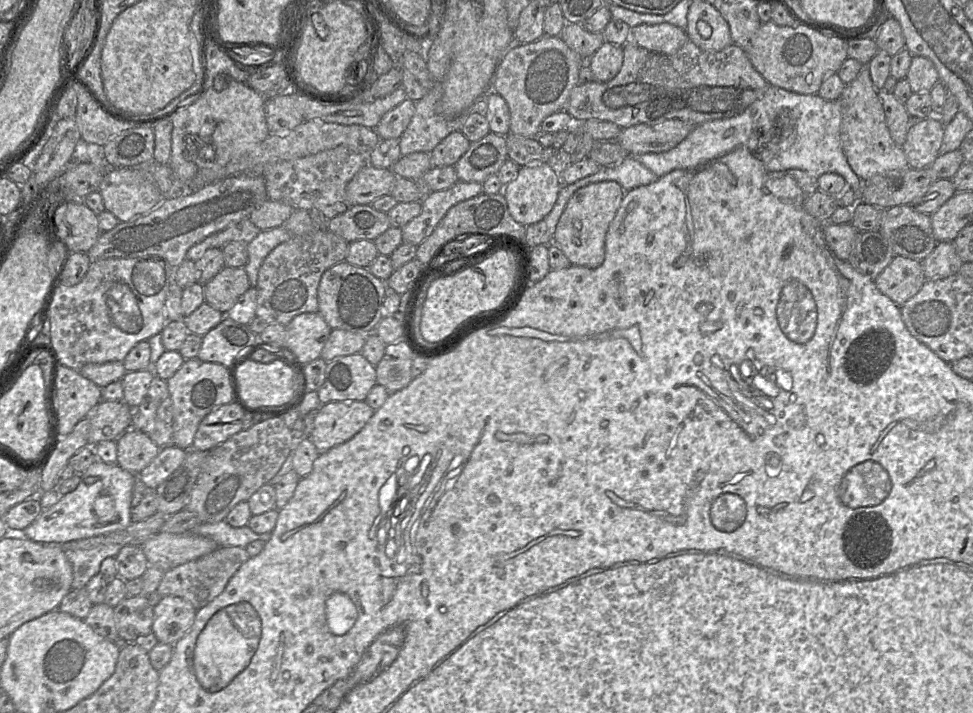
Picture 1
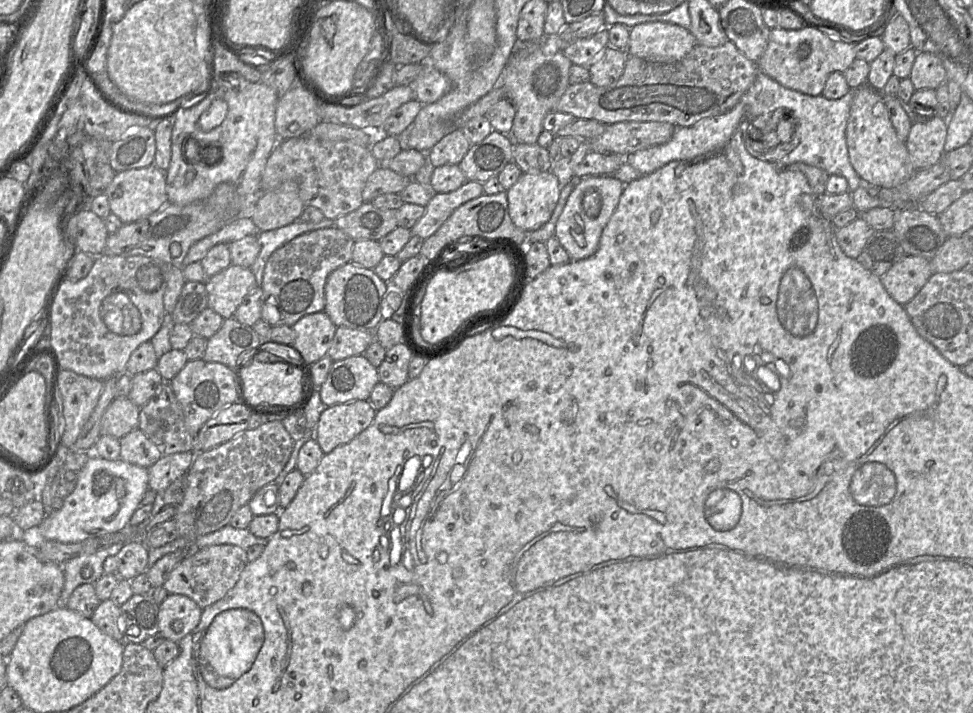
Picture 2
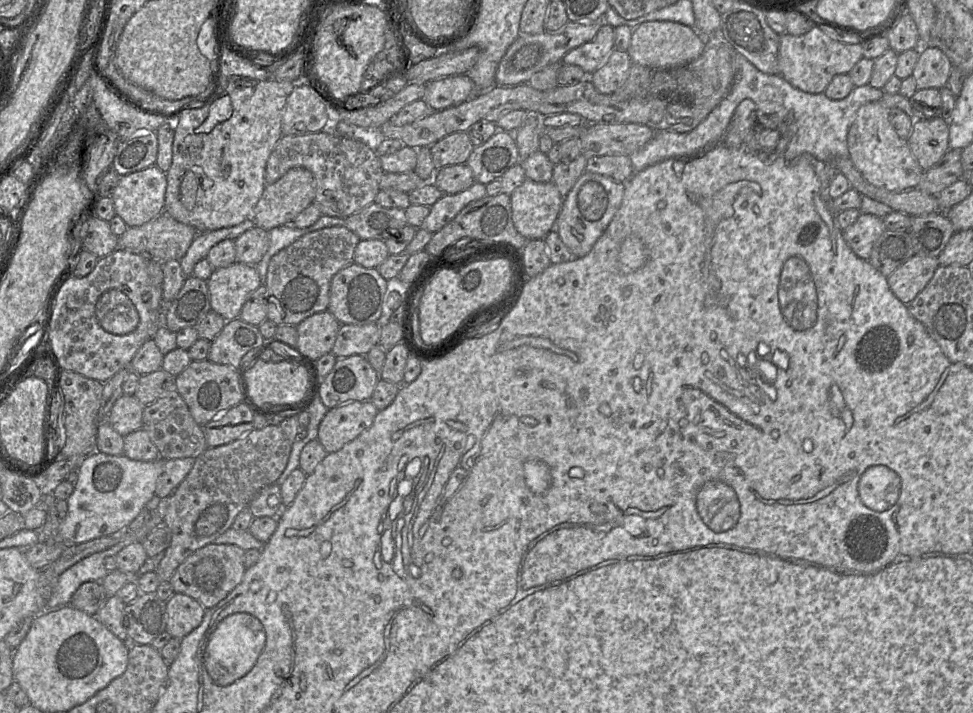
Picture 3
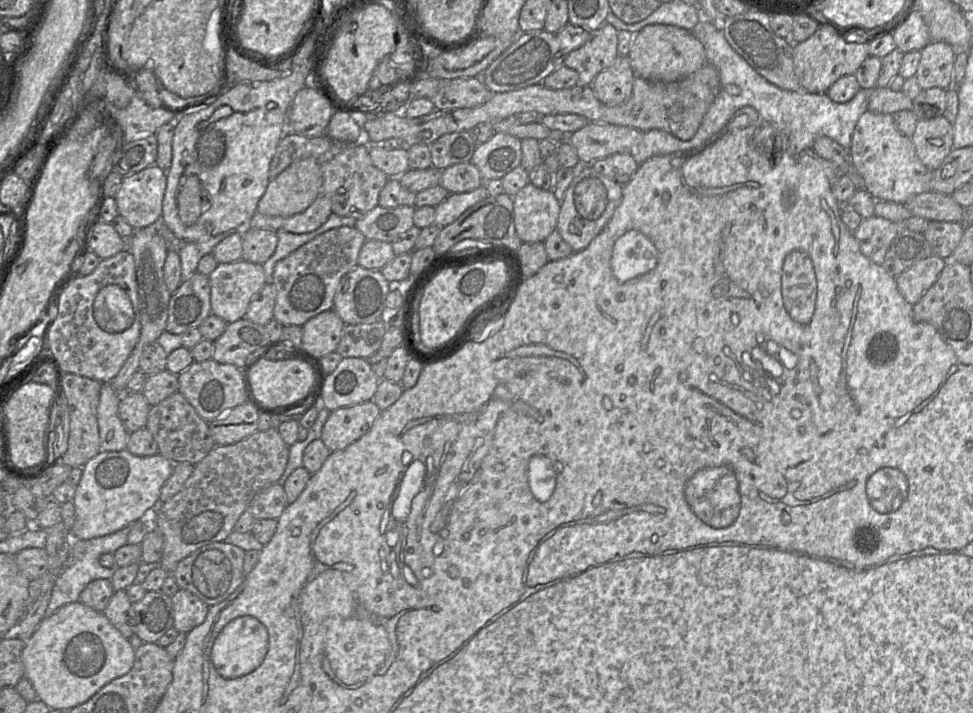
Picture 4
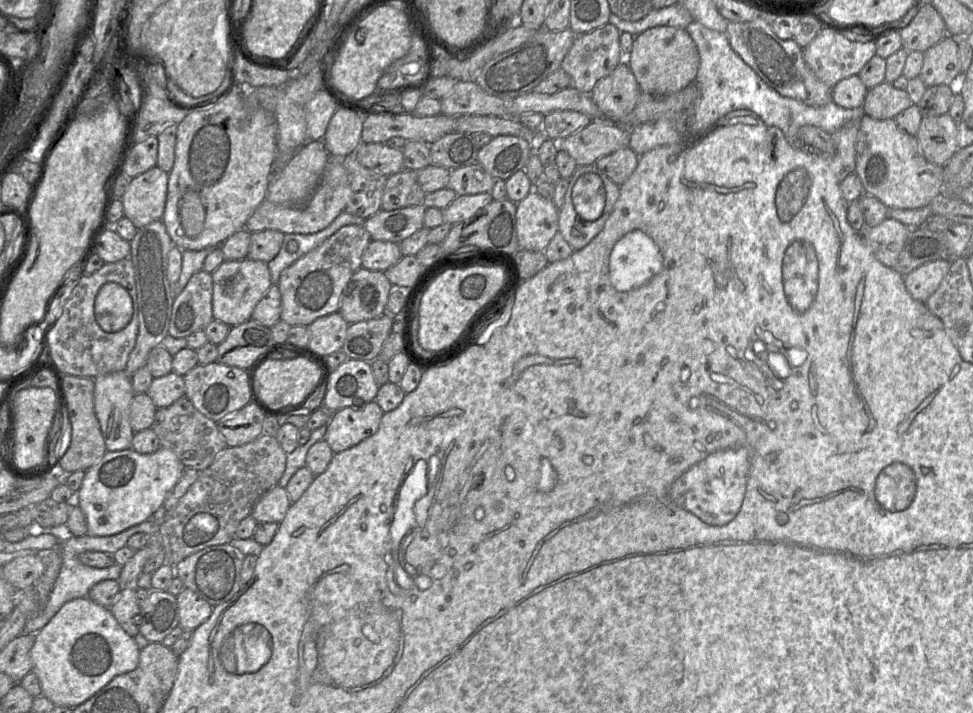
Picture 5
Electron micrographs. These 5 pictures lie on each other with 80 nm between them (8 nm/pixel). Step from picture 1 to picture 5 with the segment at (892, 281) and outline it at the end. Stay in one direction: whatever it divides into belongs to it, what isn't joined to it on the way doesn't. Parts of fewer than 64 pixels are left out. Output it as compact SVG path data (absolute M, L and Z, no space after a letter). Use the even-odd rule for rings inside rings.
M936 260L925 263L904 276L904 284L911 297L926 302L939 287L948 273L951 260Z

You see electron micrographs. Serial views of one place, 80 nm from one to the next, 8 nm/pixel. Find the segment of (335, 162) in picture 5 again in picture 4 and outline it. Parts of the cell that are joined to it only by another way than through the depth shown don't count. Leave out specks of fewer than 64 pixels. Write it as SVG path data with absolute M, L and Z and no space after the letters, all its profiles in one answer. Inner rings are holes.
M319 194L316 200L303 212L290 217L268 216L256 212L249 221L252 229L283 230L294 234L312 232L321 227L332 214L331 200Z

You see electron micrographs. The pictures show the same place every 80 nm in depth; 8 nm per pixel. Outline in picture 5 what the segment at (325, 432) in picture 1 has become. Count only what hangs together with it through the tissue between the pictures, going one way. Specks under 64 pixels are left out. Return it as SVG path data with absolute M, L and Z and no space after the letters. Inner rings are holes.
M375 401L344 407L332 414L324 440L334 454L349 449L377 432L383 414Z

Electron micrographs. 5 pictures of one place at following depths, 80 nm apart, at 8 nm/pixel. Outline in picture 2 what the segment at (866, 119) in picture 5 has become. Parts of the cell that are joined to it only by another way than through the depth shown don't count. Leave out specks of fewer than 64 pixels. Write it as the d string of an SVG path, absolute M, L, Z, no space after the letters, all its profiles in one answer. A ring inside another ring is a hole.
M868 84L854 89L854 98L846 126L846 143L852 167L859 177L870 186L893 188L907 181L916 172L905 143L898 138L890 121L883 101L883 94L871 88Z

